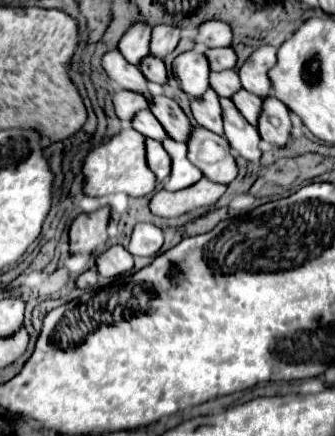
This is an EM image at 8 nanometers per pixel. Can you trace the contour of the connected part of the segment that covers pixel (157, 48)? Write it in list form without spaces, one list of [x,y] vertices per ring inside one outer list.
[[[155,26],[151,38],[151,54],[155,58],[165,58],[179,44],[179,28],[173,26]]]

